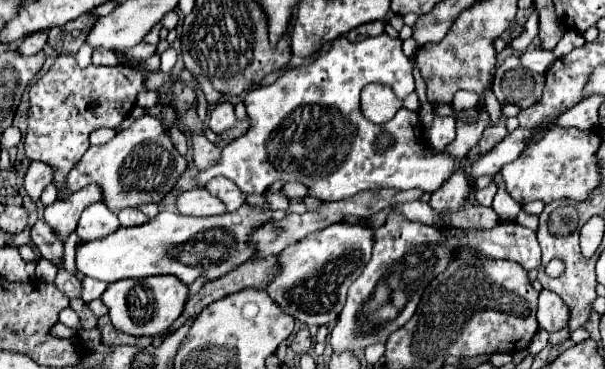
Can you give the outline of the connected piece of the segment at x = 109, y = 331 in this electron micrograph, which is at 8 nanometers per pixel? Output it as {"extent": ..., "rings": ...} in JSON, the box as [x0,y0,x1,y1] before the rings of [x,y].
{"extent":[98,315,152,349],"rings":[[[108,315],[98,319],[98,329],[100,329],[102,343],[108,343],[108,345],[136,345],[136,347],[142,347],[144,349],[144,347],[148,347],[152,343],[152,337],[135,337],[116,331],[112,327]]]}

